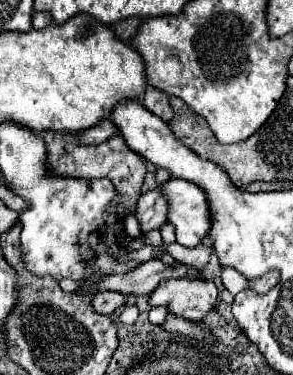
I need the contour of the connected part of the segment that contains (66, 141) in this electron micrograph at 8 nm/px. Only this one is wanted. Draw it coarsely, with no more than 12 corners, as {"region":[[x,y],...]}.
{"region":[[44,132],[54,176],[110,178],[114,212],[134,214],[142,158],[122,136],[80,144]]}

